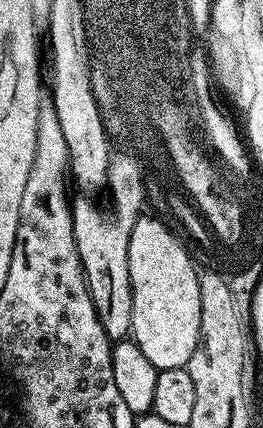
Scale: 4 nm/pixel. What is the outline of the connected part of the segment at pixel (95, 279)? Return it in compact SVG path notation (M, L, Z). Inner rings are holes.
M117 154L109 162L108 191L113 191L113 212L104 212L92 204L92 199L74 199L71 207L73 210L73 233L77 239L77 253L81 259L81 268L85 272L85 281L91 294L91 302L95 306L95 314L103 326L105 333L109 335L110 341L126 339L133 330L133 291L131 290L131 274L129 273L129 239L133 233L135 222L141 219L143 209L141 203L145 204L147 197L145 183L142 180L141 165L136 156L128 154Z

